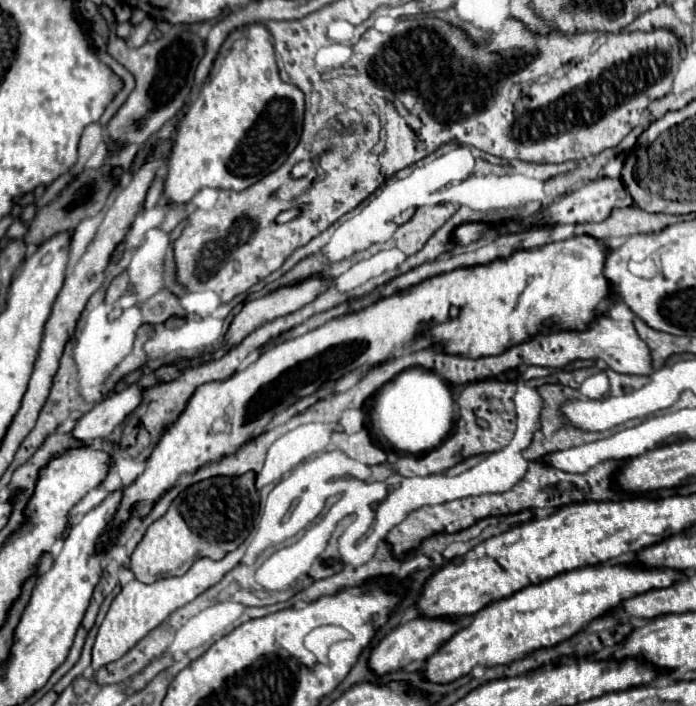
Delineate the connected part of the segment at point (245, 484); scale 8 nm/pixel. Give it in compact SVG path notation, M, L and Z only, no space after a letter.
M247 472L237 478L227 478L227 476L215 476L209 480L201 480L189 488L185 488L167 510L165 516L161 516L157 522L153 522L143 536L143 540L137 544L135 552L131 554L131 572L139 582L151 584L155 580L167 578L167 576L181 576L185 574L191 564L197 558L211 558L211 560L221 560L227 552L235 550L251 532L253 528L253 518L259 512L259 494L255 488L255 474Z

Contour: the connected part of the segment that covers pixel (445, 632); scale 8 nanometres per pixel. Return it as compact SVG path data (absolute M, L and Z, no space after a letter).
M417 616L417 618L413 618L411 622L407 622L407 624L403 624L403 626L397 626L395 630L391 630L391 632L371 650L371 656L369 656L369 660L367 660L367 666L369 666L369 670L371 670L375 676L383 676L383 674L389 674L389 672L397 672L397 670L405 668L409 662L427 660L427 658L429 658L437 648L441 648L457 630L459 630L459 624L457 624L457 622L431 620L431 618Z

